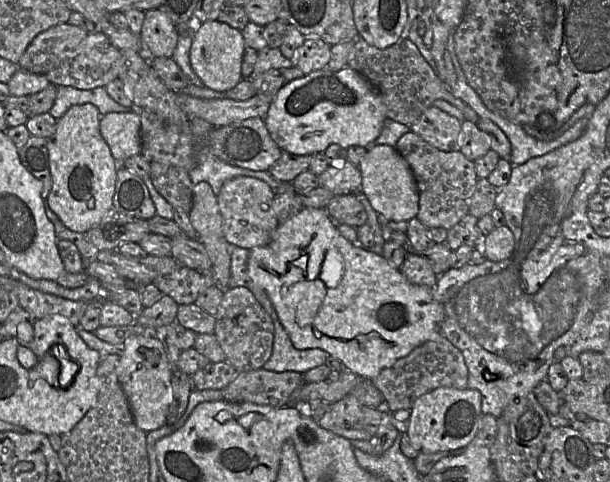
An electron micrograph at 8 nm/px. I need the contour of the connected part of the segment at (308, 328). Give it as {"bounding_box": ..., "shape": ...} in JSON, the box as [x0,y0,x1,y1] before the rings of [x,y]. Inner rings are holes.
{"bounding_box":[248,207,445,380],"shape":[[[303,207],[299,213],[278,226],[271,241],[267,245],[254,247],[250,250],[248,273],[251,279],[266,292],[281,325],[286,330],[296,349],[323,349],[334,358],[340,360],[352,373],[362,378],[373,380],[383,369],[391,367],[397,360],[407,356],[416,347],[426,341],[436,341],[436,339],[440,338],[440,325],[445,318],[445,312],[442,305],[435,300],[433,288],[410,283],[401,273],[400,269],[392,267],[383,256],[371,252],[360,245],[355,245],[344,238],[338,231],[338,225],[340,224],[336,224],[332,220],[326,208]],[[331,248],[338,250],[344,259],[344,274],[340,283],[335,288],[328,288],[323,281],[319,279],[325,254]]]}

